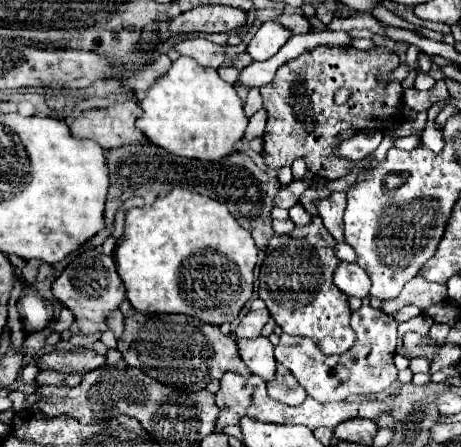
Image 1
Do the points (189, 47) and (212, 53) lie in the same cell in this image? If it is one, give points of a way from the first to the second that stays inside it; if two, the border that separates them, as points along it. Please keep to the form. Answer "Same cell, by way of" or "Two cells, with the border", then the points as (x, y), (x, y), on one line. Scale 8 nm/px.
Same cell, by way of (201, 47)

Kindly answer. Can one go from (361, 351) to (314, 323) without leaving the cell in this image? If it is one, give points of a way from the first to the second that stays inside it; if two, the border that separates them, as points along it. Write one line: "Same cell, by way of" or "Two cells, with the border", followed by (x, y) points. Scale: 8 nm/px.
Two cells, with the border (284, 333), (309, 336), (319, 345), (322, 352), (325, 352), (327, 355), (341, 354), (347, 352), (355, 342), (355, 332), (350, 326), (353, 311)

